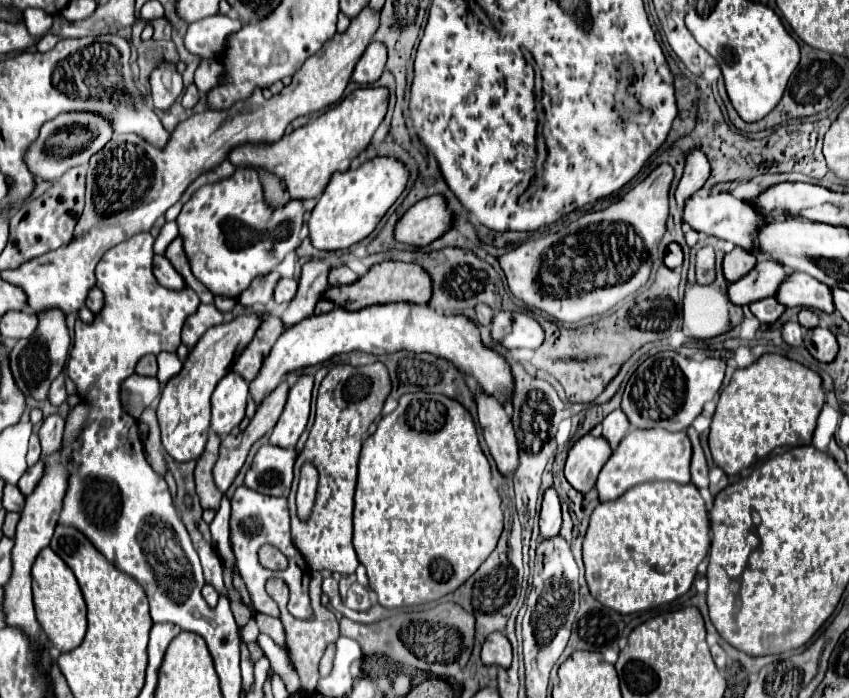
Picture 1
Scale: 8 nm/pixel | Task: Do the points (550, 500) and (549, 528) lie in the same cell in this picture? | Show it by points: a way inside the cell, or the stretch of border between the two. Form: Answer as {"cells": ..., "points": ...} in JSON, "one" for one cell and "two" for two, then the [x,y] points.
{"cells":"one","points":[[551,514]]}

